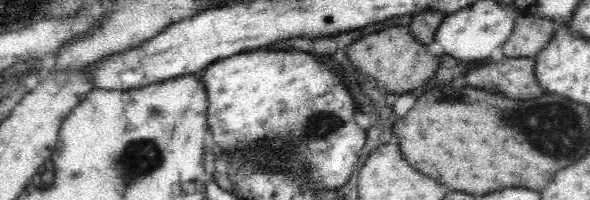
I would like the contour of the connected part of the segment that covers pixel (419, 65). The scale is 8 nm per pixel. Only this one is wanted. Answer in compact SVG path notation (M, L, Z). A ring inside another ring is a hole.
M391 27L367 35L359 43L353 43L347 49L347 55L351 63L359 67L361 73L377 79L377 83L381 83L381 87L385 87L392 94L403 94L403 91L411 91L425 85L443 62L440 55L431 54L427 45L416 41L412 33L404 27Z

